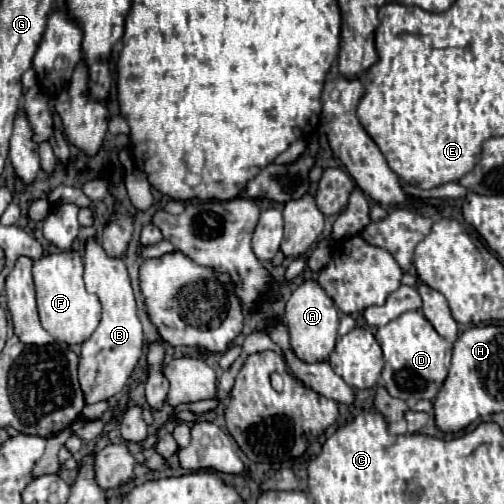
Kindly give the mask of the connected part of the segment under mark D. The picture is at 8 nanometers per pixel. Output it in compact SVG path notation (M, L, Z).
M405 312L403 316L381 326L375 338L381 344L385 356L385 368L381 378L387 392L409 404L425 398L433 400L447 378L447 370L451 364L451 344L435 332L423 312Z

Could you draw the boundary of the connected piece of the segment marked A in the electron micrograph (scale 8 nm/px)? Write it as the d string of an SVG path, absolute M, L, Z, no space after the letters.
M307 280L297 286L291 298L285 304L285 324L289 328L289 346L295 356L307 364L311 362L325 362L335 348L337 326L339 326L339 312L335 304L315 280Z

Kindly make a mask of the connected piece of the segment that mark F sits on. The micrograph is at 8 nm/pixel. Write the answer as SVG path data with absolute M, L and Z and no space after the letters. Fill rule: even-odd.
M59 252L39 258L33 264L33 280L37 288L37 306L43 328L59 342L69 346L83 344L97 328L101 318L99 298L89 294L83 284L83 260L79 252Z

